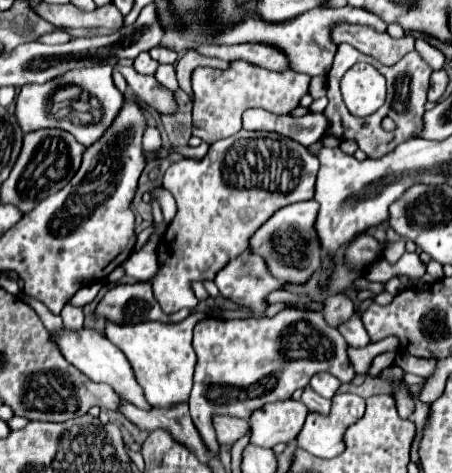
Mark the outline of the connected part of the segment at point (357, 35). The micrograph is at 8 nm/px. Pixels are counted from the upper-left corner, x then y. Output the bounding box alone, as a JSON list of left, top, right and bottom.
[330,23,414,65]

